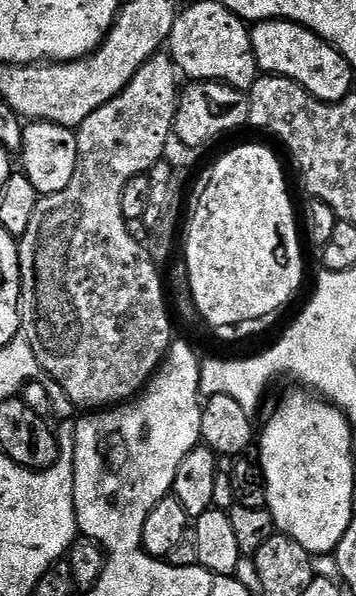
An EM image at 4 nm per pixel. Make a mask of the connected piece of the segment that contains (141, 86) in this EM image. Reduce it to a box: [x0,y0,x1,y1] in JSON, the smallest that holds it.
[19,52,182,411]

